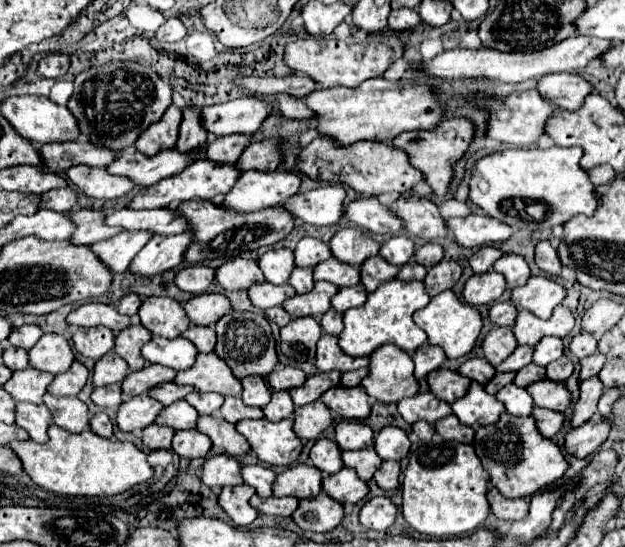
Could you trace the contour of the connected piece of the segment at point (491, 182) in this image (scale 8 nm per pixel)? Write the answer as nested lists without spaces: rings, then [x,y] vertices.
[[[549,147],[549,149],[503,149],[491,153],[473,163],[469,181],[469,199],[483,209],[487,215],[507,223],[513,229],[551,229],[553,225],[563,225],[577,213],[593,215],[597,209],[597,197],[593,195],[593,183],[587,173],[579,167],[583,151],[581,147]]]

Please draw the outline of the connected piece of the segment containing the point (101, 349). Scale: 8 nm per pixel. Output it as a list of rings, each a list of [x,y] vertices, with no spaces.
[[[91,327],[91,329],[77,329],[77,333],[73,335],[73,343],[75,349],[79,353],[83,353],[89,359],[101,359],[105,353],[109,353],[115,345],[115,333],[107,327]]]

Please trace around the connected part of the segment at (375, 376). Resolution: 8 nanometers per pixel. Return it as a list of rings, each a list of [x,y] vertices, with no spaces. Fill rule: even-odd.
[[[383,345],[371,355],[369,375],[361,385],[369,397],[381,403],[397,403],[419,391],[413,375],[413,359],[397,345]]]

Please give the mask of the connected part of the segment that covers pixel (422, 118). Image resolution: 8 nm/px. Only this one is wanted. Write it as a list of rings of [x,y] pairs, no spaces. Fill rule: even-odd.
[[[367,79],[357,87],[335,87],[335,89],[315,89],[303,99],[317,121],[319,135],[331,137],[337,145],[351,145],[361,139],[387,141],[403,131],[429,129],[441,121],[439,103],[431,89],[409,87],[401,81],[391,83],[385,79]]]

